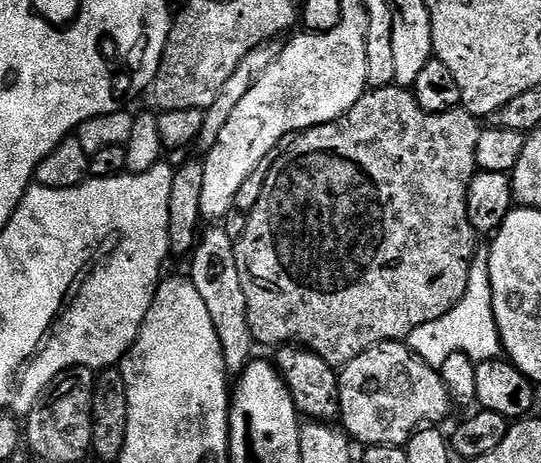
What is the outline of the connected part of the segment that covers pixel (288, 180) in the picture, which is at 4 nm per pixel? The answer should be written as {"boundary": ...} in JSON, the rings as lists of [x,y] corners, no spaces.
{"boundary":[[[393,85],[367,90],[342,117],[299,132],[291,140],[292,148],[273,162],[262,197],[258,197],[258,205],[247,212],[246,233],[235,240],[236,268],[238,277],[242,277],[242,293],[246,293],[248,324],[253,340],[257,344],[265,343],[271,349],[285,345],[307,347],[322,357],[322,361],[340,369],[345,363],[354,361],[354,357],[366,353],[366,349],[379,343],[407,340],[409,333],[426,325],[426,321],[438,321],[438,317],[450,313],[466,293],[472,257],[478,250],[478,236],[466,213],[470,181],[478,170],[476,154],[482,127],[476,123],[479,123],[477,116],[463,109],[441,115],[423,111],[411,90]]]}

